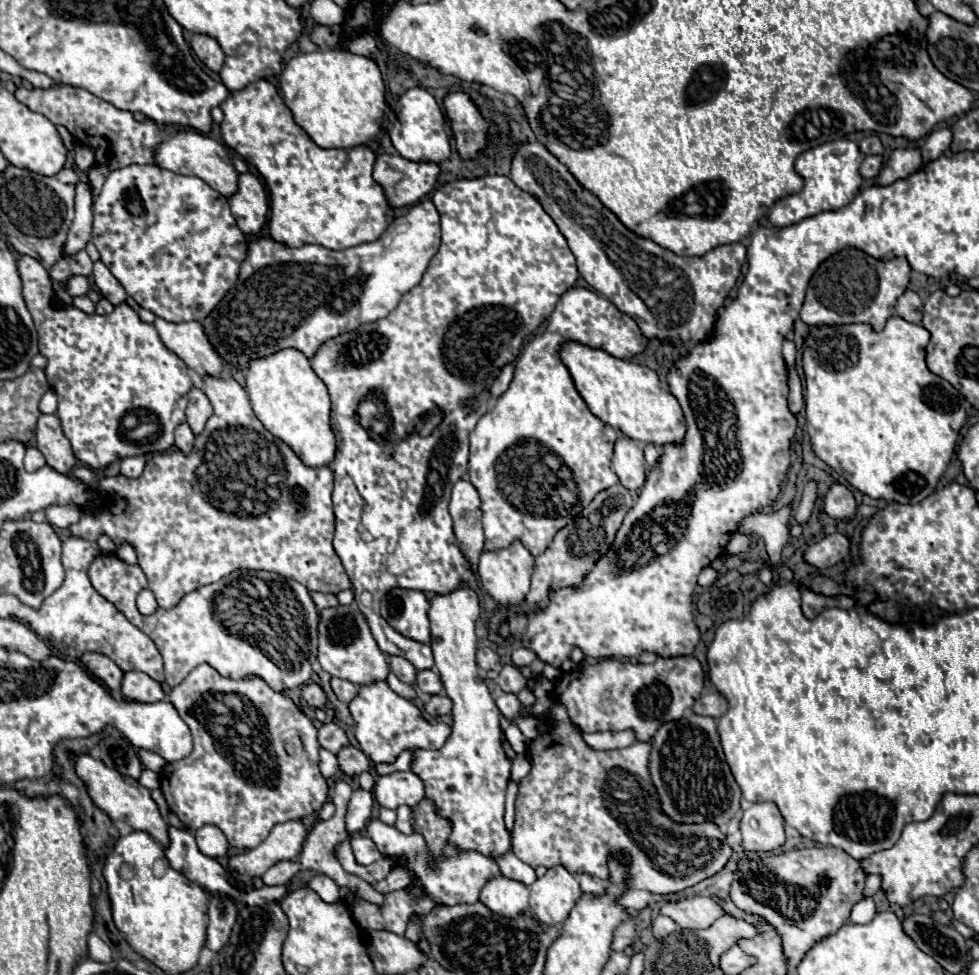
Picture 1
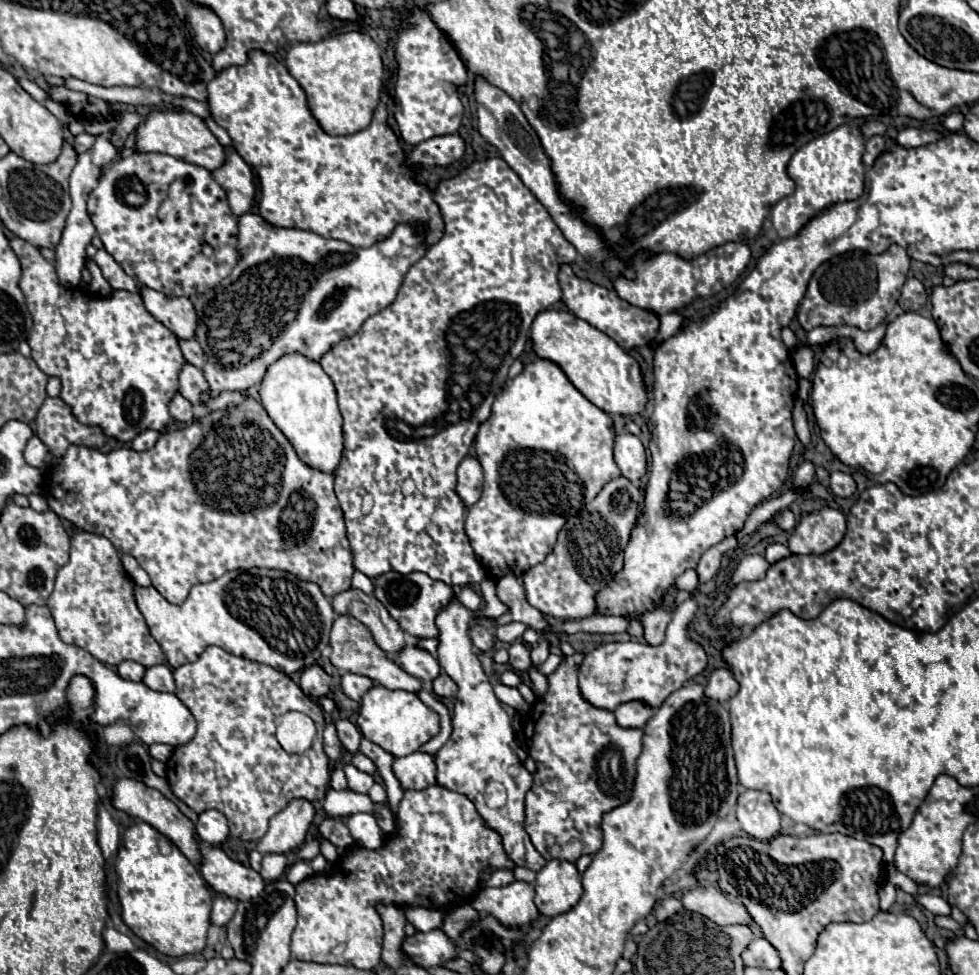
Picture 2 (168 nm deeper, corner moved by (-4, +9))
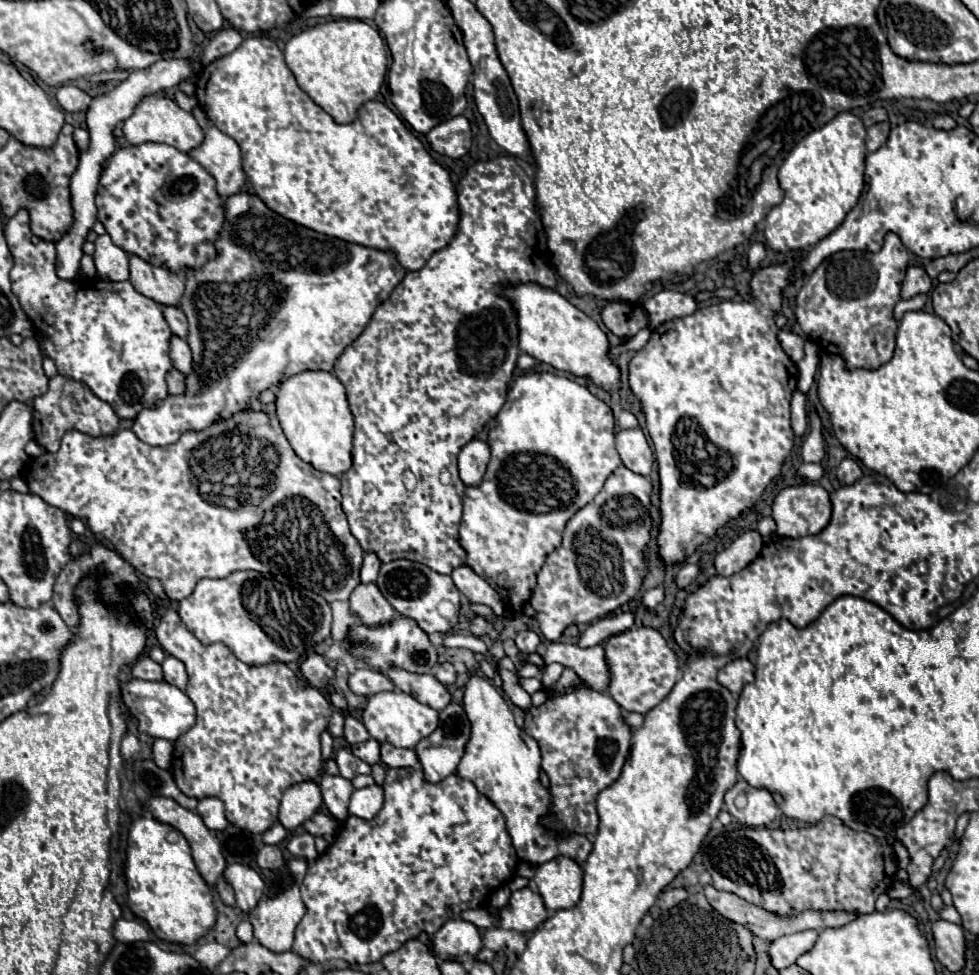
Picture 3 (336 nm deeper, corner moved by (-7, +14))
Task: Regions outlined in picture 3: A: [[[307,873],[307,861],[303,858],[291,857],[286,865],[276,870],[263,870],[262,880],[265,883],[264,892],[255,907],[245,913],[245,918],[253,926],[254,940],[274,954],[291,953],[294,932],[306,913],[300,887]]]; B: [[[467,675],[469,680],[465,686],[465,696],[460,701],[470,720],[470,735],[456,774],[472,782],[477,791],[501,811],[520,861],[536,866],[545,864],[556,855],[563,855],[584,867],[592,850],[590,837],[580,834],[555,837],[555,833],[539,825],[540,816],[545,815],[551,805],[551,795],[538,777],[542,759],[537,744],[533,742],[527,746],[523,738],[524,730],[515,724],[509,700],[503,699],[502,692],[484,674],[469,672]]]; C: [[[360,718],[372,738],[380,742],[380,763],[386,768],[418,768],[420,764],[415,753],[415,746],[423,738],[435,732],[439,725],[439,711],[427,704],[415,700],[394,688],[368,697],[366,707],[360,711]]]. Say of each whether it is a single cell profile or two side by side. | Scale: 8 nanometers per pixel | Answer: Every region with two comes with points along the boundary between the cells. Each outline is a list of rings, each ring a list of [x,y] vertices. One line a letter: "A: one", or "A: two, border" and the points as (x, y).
A: one
B: one
C: two, border (380, 743), (387, 741), (399, 747), (413, 749)

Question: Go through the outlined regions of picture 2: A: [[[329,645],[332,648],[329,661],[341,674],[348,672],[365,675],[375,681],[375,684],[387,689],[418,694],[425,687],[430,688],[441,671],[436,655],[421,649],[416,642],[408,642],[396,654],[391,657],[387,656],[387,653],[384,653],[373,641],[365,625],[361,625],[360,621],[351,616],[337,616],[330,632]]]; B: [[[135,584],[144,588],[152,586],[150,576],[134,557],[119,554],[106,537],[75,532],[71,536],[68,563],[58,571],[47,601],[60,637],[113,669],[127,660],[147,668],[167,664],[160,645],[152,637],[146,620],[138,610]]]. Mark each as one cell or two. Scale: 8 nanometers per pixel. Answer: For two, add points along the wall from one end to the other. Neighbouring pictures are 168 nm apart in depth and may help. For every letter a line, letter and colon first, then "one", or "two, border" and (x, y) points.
A: two, border (389, 657), (408, 673), (419, 678), (426, 686)
B: two, border (119, 554), (118, 556), (122, 561), (123, 568), (134, 584)

